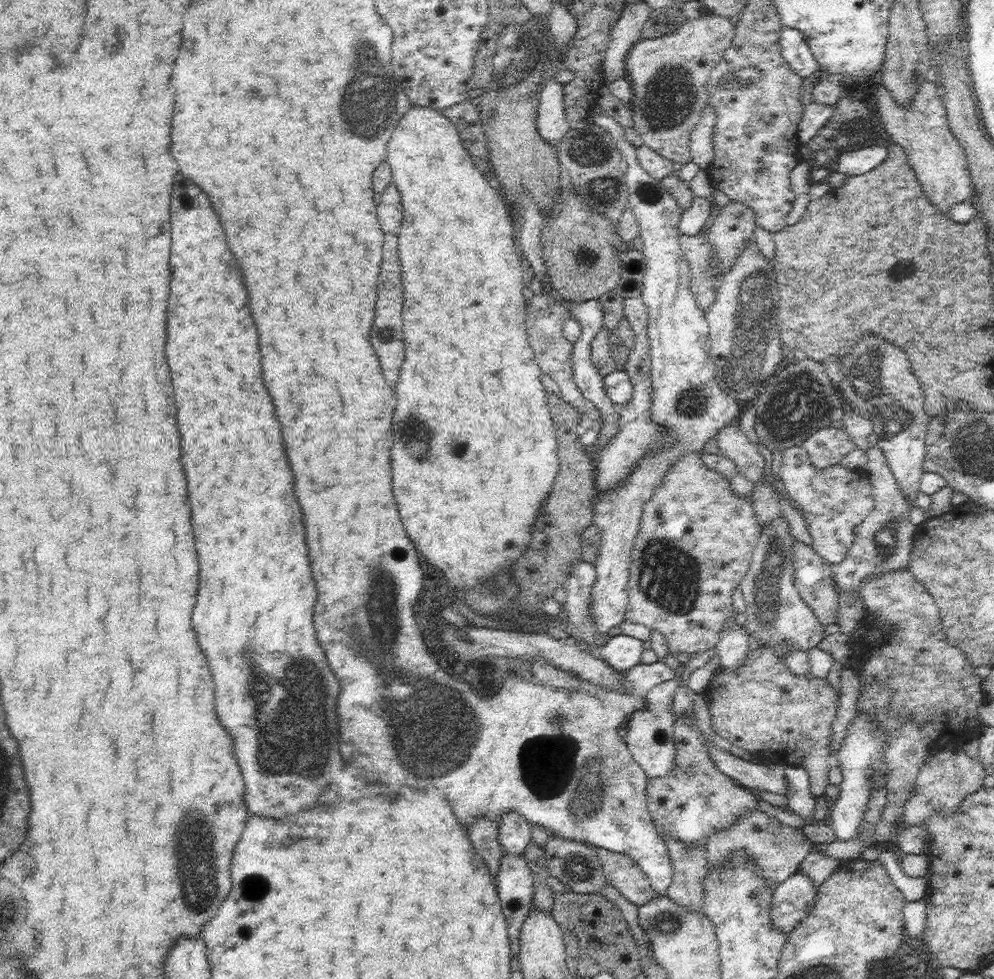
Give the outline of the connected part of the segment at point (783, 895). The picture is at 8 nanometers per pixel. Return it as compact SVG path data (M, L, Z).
M795 872L773 890L771 919L773 925L784 934L812 910L816 902L817 888L809 874Z

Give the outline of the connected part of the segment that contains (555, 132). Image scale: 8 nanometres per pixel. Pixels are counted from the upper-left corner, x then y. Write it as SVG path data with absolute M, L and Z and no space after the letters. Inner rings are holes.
M557 73L544 79L537 106L536 128L538 134L557 148L571 129L564 112L564 84L557 80Z

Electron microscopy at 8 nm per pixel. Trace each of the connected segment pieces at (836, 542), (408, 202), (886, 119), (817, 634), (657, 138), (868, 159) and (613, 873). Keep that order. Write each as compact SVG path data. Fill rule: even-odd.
M801 445L783 450L779 479L787 495L804 513L804 522L810 536L811 547L832 566L842 562L855 539L856 529L870 514L874 506L872 485L866 470L847 469L840 463L817 469L809 459L808 451Z
M412 104L410 110L402 116L387 144L386 162L392 168L394 184L398 186L404 202L404 220L400 226L400 266L404 278L404 342L406 358L400 370L400 382L396 386L398 406L392 422L392 432L396 436L392 446L392 489L397 502L402 524L425 561L443 572L450 586L456 588L457 601L464 601L464 594L474 586L483 584L501 570L509 570L526 550L531 549L533 526L539 515L543 500L552 491L552 482L559 471L557 455L557 434L554 419L547 403L546 389L542 385L541 370L532 354L525 326L527 304L524 304L524 272L520 268L522 258L514 250L514 230L517 222L511 217L507 198L503 193L492 188L480 169L476 170L471 154L463 145L460 133L454 123L440 110L430 106Z
M928 76L921 81L919 91L908 108L900 106L883 83L876 86L874 98L878 100L878 112L882 118L883 128L890 134L890 138L906 151L924 194L940 213L948 216L955 204L974 200L976 192L971 181L965 150L950 132L941 93L932 78Z
M784 515L774 522L762 524L760 540L754 549L749 569L739 584L746 606L747 618L744 624L746 632L753 639L774 651L782 658L787 650L799 648L808 651L825 636L826 631L818 622L813 610L802 600L794 586L792 547L796 541L791 535L788 519Z
M709 13L708 16L701 16L700 18L687 18L684 17L678 23L679 27L674 28L673 34L664 35L661 38L652 38L649 40L640 39L630 50L629 56L625 62L625 68L627 71L627 78L631 82L631 87L633 88L634 98L630 102L630 106L633 109L633 127L640 135L644 145L648 148L653 148L656 152L660 153L660 156L668 158L668 160L673 160L673 162L680 162L685 165L691 160L691 152L689 149L690 133L694 128L694 125L700 120L703 113L703 108L709 104L709 92L707 91L707 82L712 69L718 64L718 61L723 57L724 51L729 47L732 42L734 34L736 34L735 23L725 16L718 16L717 14Z
M870 146L842 153L839 155L837 172L849 177L866 174L880 166L887 154L887 146Z
M593 844L590 846L598 853L608 882L630 902L639 907L658 895L653 890L648 876L633 858L605 848L597 848Z

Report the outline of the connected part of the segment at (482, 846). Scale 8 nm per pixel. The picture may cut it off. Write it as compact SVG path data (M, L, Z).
M479 816L474 823L468 825L467 833L478 854L488 864L491 876L495 881L500 870L500 863L505 854L500 841L498 840L499 824L487 816Z

